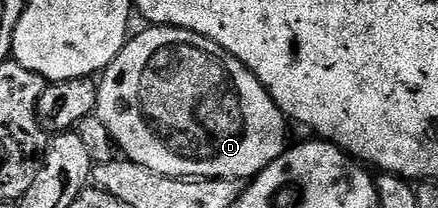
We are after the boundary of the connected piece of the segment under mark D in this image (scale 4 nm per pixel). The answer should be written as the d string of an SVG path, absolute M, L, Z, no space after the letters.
M146 26L139 36L127 39L97 85L96 115L103 120L121 155L156 174L246 182L276 162L288 147L287 117L266 93L266 87L228 50L192 30Z

